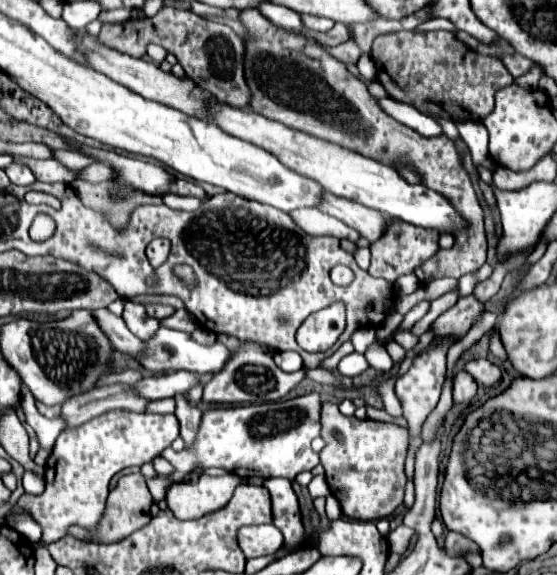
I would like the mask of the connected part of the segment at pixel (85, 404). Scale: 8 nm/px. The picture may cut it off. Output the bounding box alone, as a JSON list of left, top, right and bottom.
[63,384,147,428]

